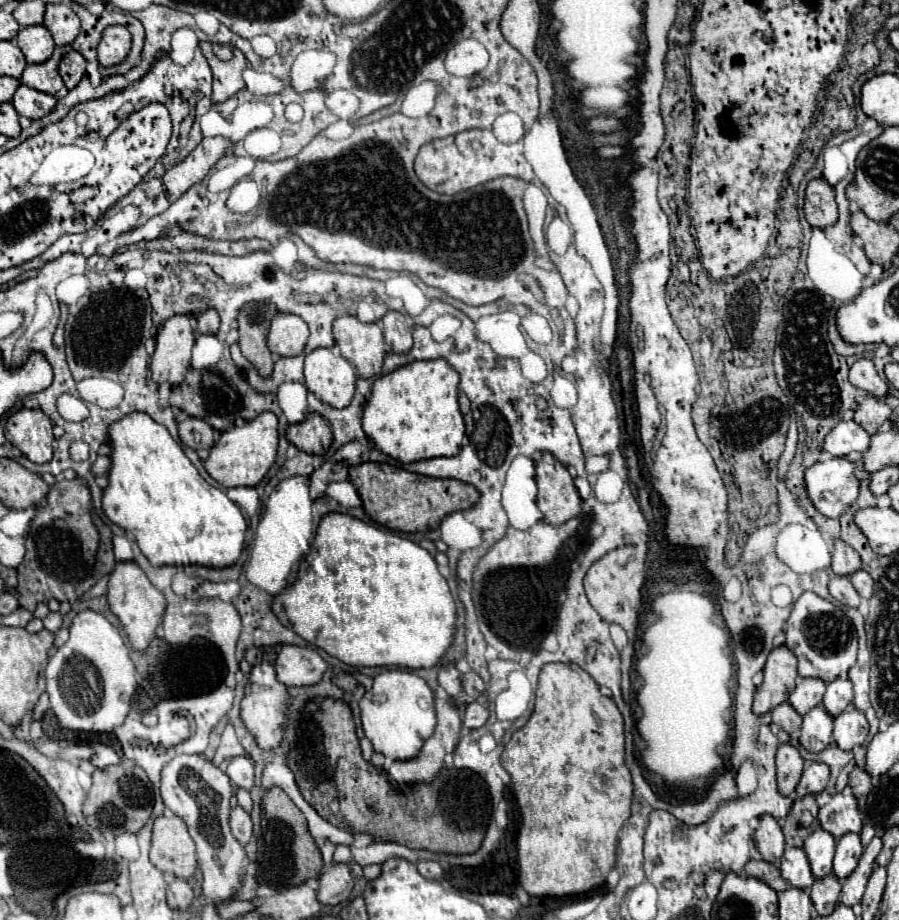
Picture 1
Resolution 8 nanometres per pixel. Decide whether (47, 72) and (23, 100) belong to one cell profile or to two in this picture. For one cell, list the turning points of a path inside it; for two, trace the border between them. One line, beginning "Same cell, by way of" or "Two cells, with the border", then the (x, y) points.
Two cells, with the border (22, 83), (24, 85), (27, 85), (29, 88), (39, 90), (39, 92), (46, 92), (48, 95), (54, 95)

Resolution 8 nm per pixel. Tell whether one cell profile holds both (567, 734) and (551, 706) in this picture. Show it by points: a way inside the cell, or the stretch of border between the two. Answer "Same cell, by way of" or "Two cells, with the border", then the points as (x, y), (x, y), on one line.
Same cell, by way of (556, 724)

